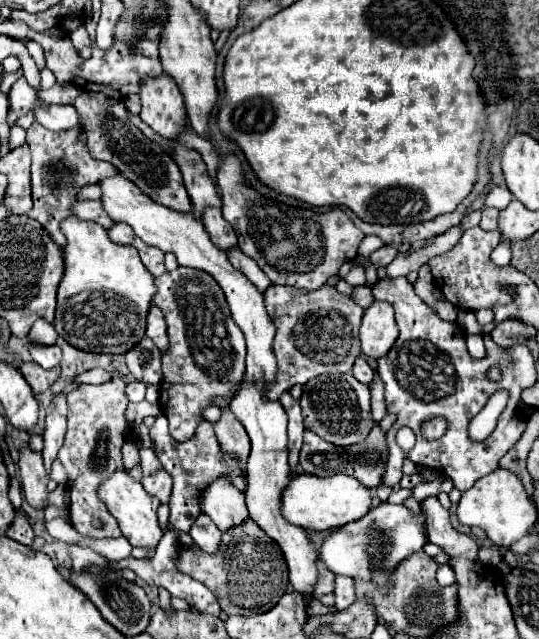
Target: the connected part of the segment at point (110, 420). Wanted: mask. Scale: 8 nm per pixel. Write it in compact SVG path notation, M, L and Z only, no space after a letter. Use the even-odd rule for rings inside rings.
M113 378L111 382L91 386L91 384L81 384L77 390L67 394L67 404L69 404L69 430L65 436L65 442L59 450L59 460L69 472L69 514L71 514L71 524L73 528L89 538L119 538L121 530L117 520L109 514L107 506L99 500L97 488L109 478L115 470L123 468L121 460L121 446L131 440L133 432L131 426L125 418L127 410L127 396L125 396L125 382L121 378ZM101 518L103 528L93 528L91 520Z

